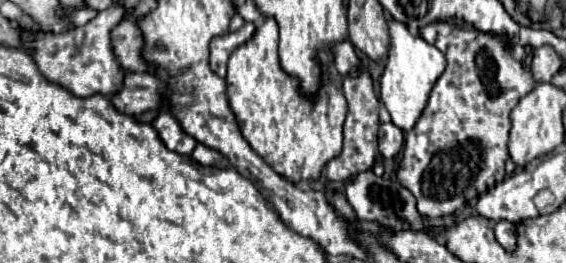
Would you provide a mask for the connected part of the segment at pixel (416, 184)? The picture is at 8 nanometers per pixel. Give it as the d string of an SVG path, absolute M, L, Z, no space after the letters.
M446 21L429 24L420 30L420 35L428 43L443 51L447 59L447 69L437 79L431 89L429 103L417 121L417 125L405 133L403 161L397 171L401 185L405 185L417 197L417 209L425 217L445 217L453 215L469 199L485 193L489 187L499 183L505 177L505 161L509 159L507 139L511 129L509 113L533 87L535 81L521 63L517 63L507 45L505 37L491 33L475 33L452 25Z

